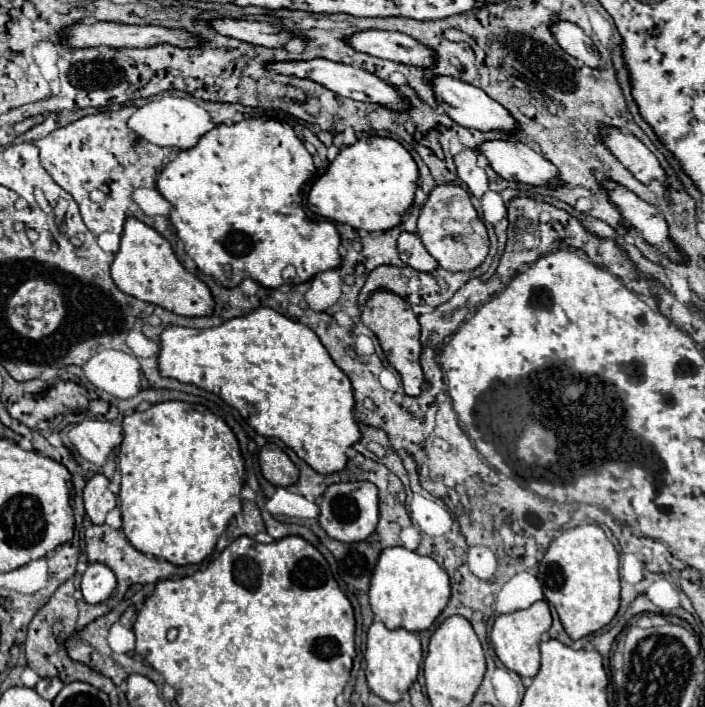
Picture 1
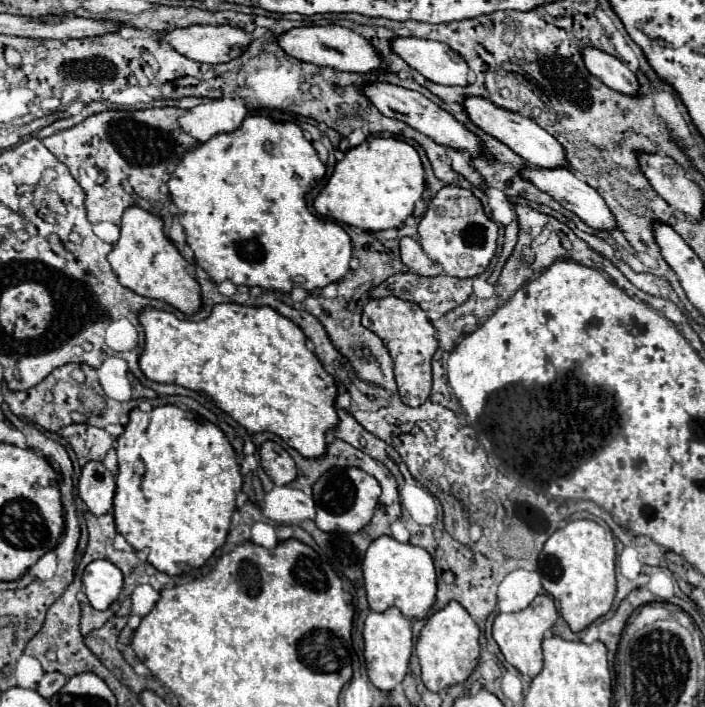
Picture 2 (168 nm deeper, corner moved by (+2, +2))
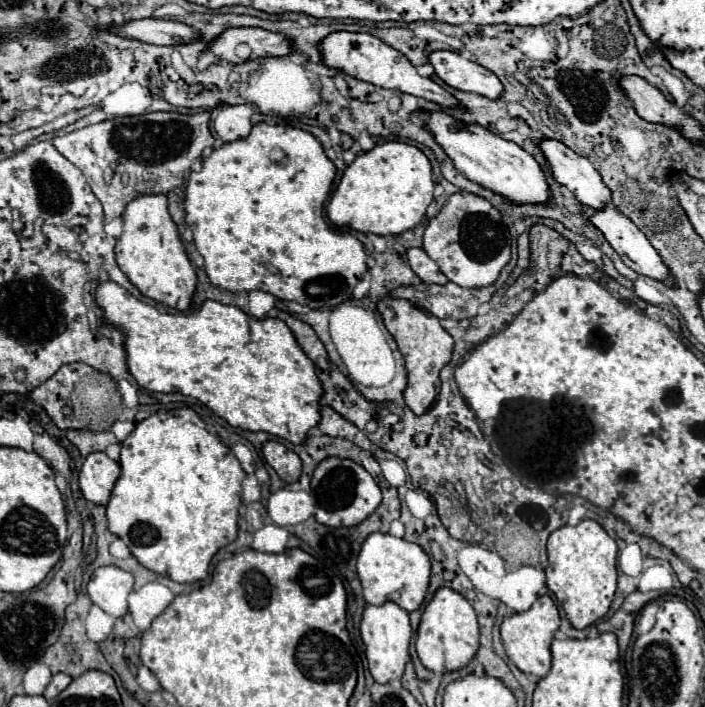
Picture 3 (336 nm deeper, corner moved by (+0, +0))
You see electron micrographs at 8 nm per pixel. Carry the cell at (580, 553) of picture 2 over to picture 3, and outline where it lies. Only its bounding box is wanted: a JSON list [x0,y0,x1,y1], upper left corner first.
[547,519,617,629]

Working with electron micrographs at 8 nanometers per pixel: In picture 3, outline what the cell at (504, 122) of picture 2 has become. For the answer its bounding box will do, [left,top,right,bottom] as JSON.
[541,141,611,211]

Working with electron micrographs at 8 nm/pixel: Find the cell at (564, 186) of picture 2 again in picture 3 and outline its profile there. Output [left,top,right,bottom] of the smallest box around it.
[591,205,671,281]

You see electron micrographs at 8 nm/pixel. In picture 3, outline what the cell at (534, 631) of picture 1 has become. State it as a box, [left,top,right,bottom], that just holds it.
[501,595,561,677]

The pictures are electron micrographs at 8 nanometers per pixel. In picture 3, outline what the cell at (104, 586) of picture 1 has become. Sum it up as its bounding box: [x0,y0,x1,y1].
[87,567,135,617]

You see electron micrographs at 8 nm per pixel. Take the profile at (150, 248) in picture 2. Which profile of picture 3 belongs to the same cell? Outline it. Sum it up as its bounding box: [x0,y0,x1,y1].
[115,195,197,311]

